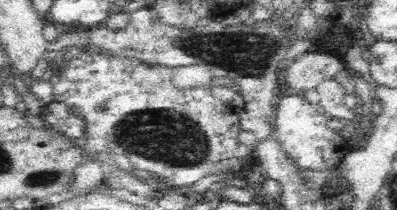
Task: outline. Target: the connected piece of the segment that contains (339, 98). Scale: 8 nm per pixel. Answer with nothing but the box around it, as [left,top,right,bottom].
[316,77,356,121]

